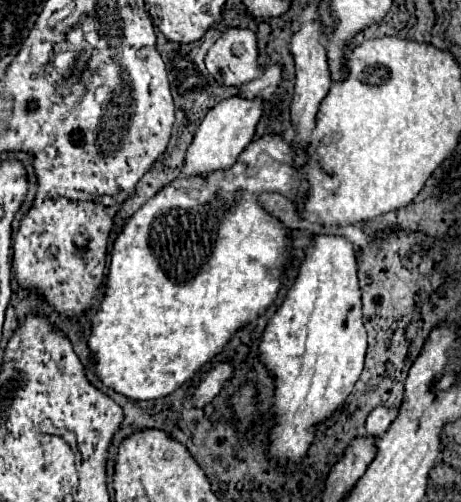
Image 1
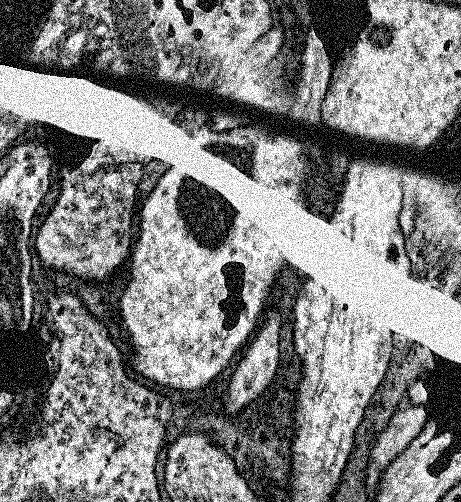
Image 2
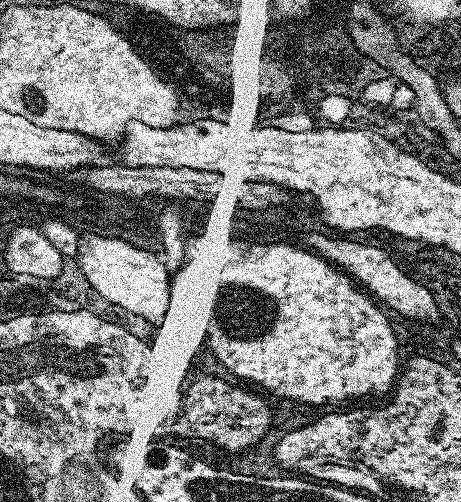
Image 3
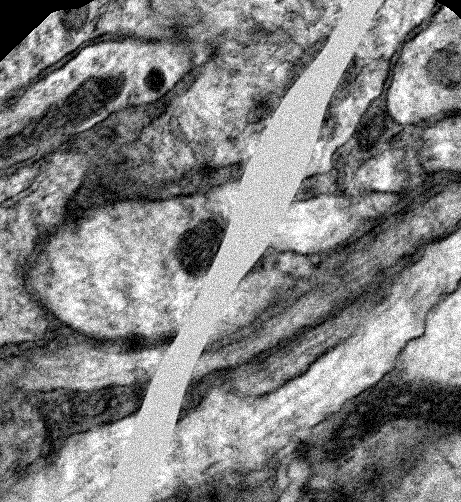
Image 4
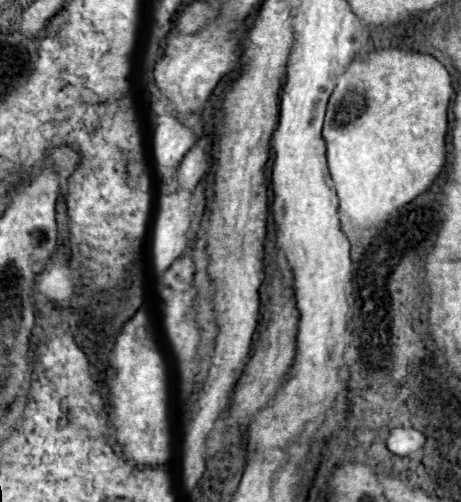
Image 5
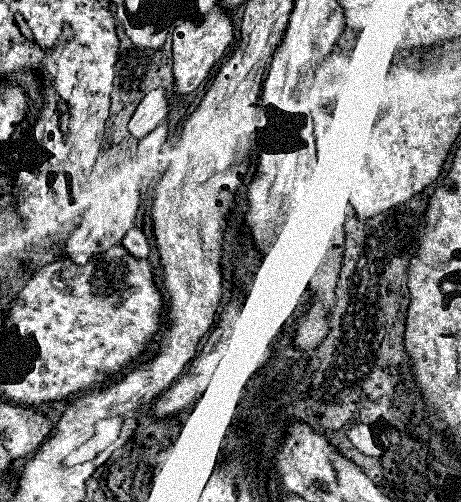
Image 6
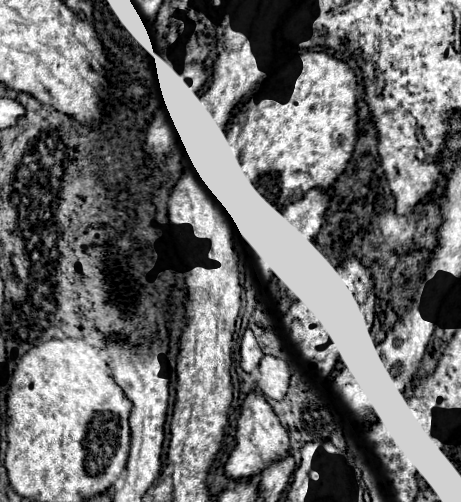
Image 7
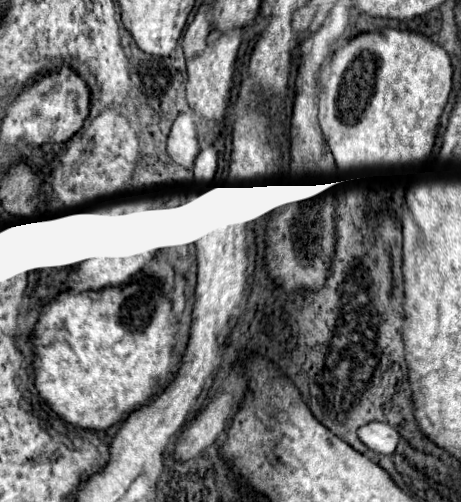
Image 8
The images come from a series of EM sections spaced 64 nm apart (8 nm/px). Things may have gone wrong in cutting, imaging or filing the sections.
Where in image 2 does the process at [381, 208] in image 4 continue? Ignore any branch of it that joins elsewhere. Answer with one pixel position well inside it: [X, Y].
[262, 53]

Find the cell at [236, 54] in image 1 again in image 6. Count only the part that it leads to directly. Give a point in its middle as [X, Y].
[148, 116]

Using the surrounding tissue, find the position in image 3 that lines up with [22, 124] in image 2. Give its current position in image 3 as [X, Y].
[110, 473]

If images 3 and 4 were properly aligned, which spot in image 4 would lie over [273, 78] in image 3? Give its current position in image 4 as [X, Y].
[372, 452]

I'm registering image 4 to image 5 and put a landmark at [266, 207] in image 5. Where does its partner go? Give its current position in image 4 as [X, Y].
[376, 285]

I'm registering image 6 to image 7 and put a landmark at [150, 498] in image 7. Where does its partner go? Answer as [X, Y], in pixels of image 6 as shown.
[290, 32]

